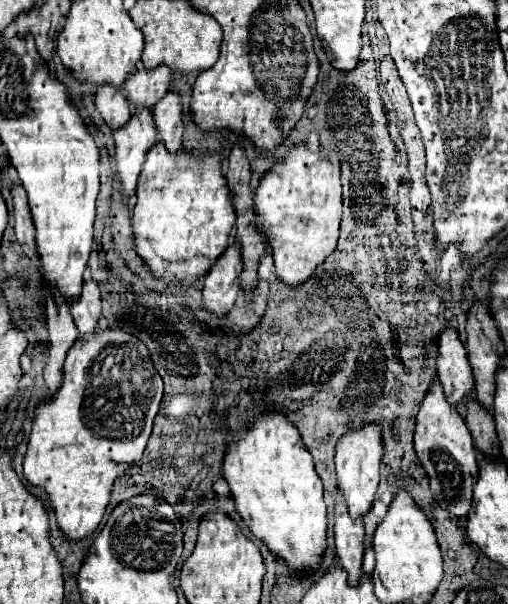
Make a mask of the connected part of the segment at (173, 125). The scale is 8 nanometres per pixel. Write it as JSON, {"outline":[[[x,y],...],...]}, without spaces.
{"outline":[[[168,91],[164,99],[160,99],[154,107],[154,121],[158,127],[158,139],[166,143],[170,151],[178,151],[182,147],[182,101],[176,91]]]}

